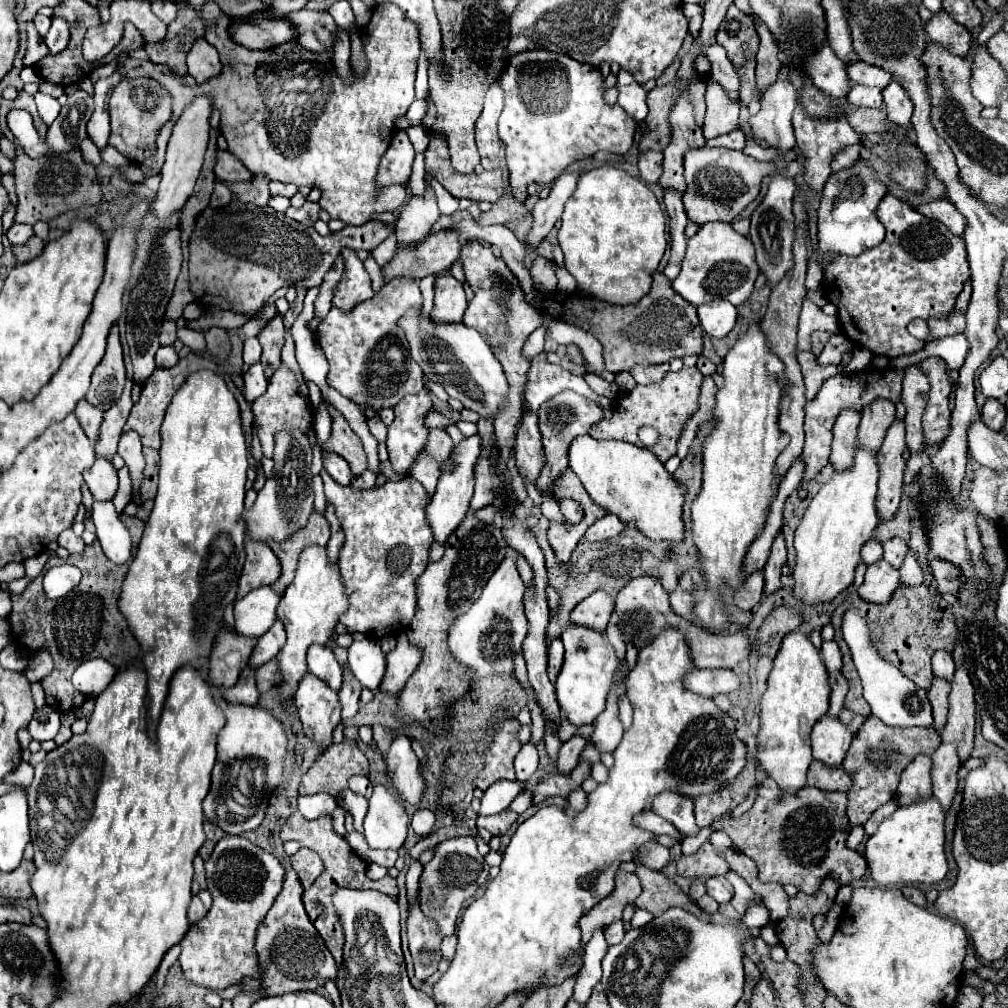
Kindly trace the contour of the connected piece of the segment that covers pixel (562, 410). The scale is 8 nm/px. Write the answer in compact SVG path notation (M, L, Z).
M568 392L568 394L558 394L554 396L550 402L540 406L538 412L538 426L540 426L540 434L542 434L542 448L546 454L546 466L542 468L542 476L538 476L538 490L542 494L552 496L552 488L554 488L554 478L560 478L570 466L568 466L568 448L570 442L582 434L588 434L590 426L594 426L596 422L600 422L604 418L602 408L598 408L592 400L576 394L576 392Z

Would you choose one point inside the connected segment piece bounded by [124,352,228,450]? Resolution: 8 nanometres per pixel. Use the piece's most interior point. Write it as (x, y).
(147, 415)

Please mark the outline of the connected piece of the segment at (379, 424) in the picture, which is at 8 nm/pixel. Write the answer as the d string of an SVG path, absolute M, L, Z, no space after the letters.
M373 417L367 421L370 433L380 442L385 442L387 438L387 426L377 417Z

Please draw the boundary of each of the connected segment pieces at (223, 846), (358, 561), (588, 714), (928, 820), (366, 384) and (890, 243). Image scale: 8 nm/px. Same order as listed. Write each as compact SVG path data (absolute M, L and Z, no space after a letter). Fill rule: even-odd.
M224 836L206 860L206 880L214 904L206 918L196 922L180 942L182 954L178 962L184 976L210 990L238 984L244 976L258 978L260 970L254 952L256 928L282 890L282 864L276 856L254 846L244 836Z
M322 470L324 494L334 502L336 516L346 534L346 544L340 552L338 568L344 590L350 600L348 612L340 618L348 632L384 634L406 630L416 608L416 580L426 570L432 532L426 524L426 504L430 496L414 478L386 482L378 488L356 492L348 486L338 486L326 470Z
M568 626L560 640L564 642L566 654L564 654L564 666L556 678L556 698L558 706L564 710L566 718L574 726L592 724L600 712L604 712L606 696L610 692L612 676L616 670L616 654L610 642L604 640L604 636L596 630L582 628L582 626Z
M918 800L912 806L898 808L890 818L882 820L878 830L866 842L866 862L872 880L878 886L934 884L948 872L944 854L944 810L938 800Z
M396 278L386 282L374 298L358 304L348 316L332 308L316 328L316 340L330 364L328 384L358 404L364 416L368 408L376 414L382 408L394 408L406 394L416 394L424 386L424 374L416 362L410 362L408 340L402 328L396 326L396 320L414 306L422 306L418 282Z
M884 196L876 208L876 216L884 222L886 242L878 244L872 250L862 252L860 256L836 256L830 266L824 268L822 292L824 296L838 308L838 318L844 334L854 342L868 346L874 354L886 356L902 356L920 350L924 344L912 338L906 330L908 322L914 318L946 318L950 310L954 310L956 298L964 288L964 282L970 278L970 268L966 260L964 240L954 236L946 226L936 220L930 220L900 202L894 196Z

